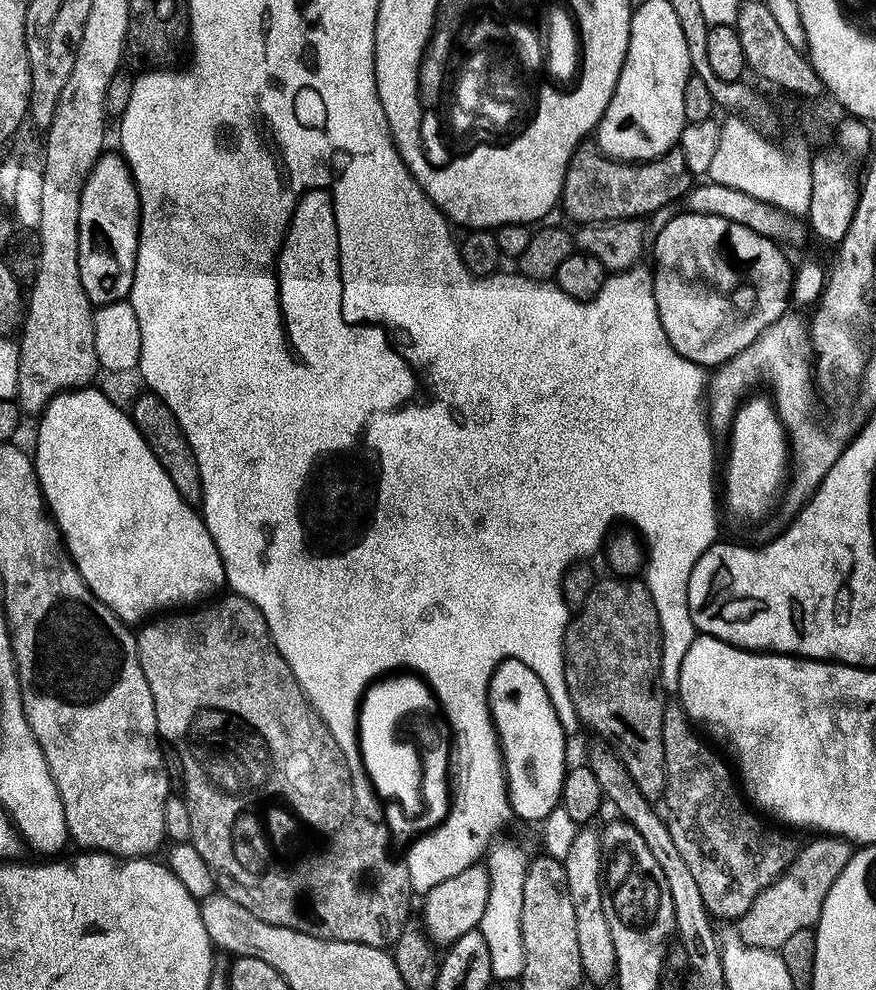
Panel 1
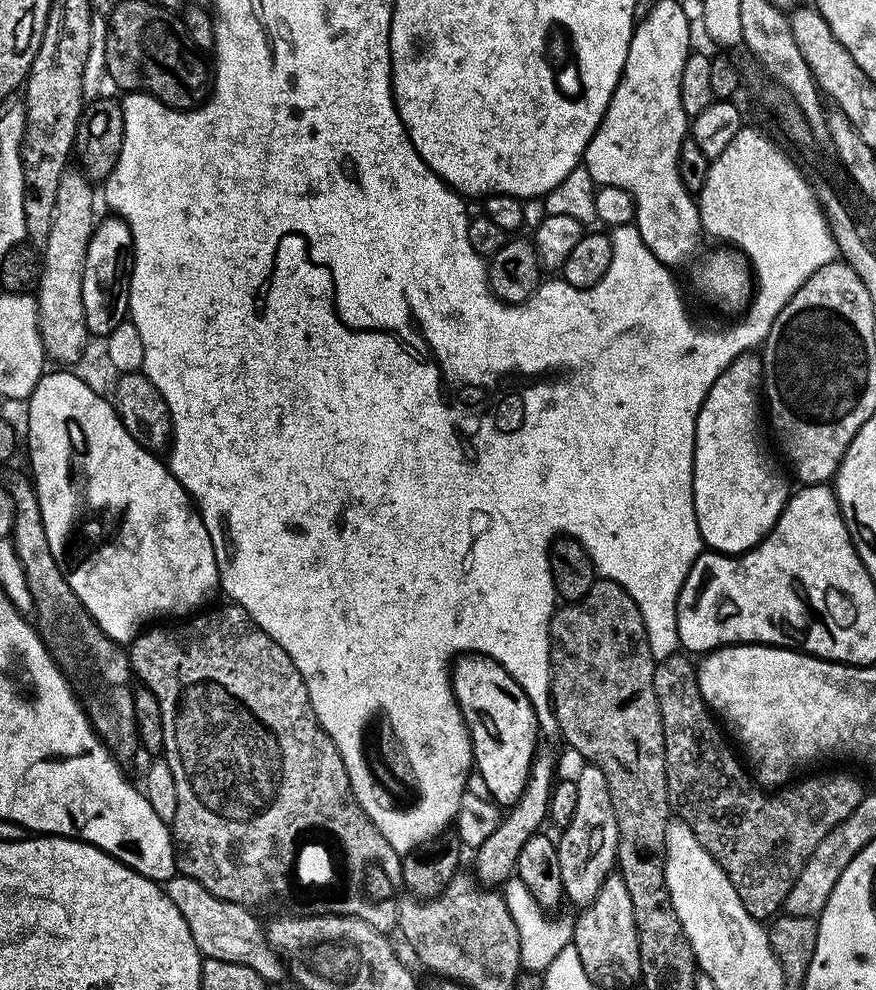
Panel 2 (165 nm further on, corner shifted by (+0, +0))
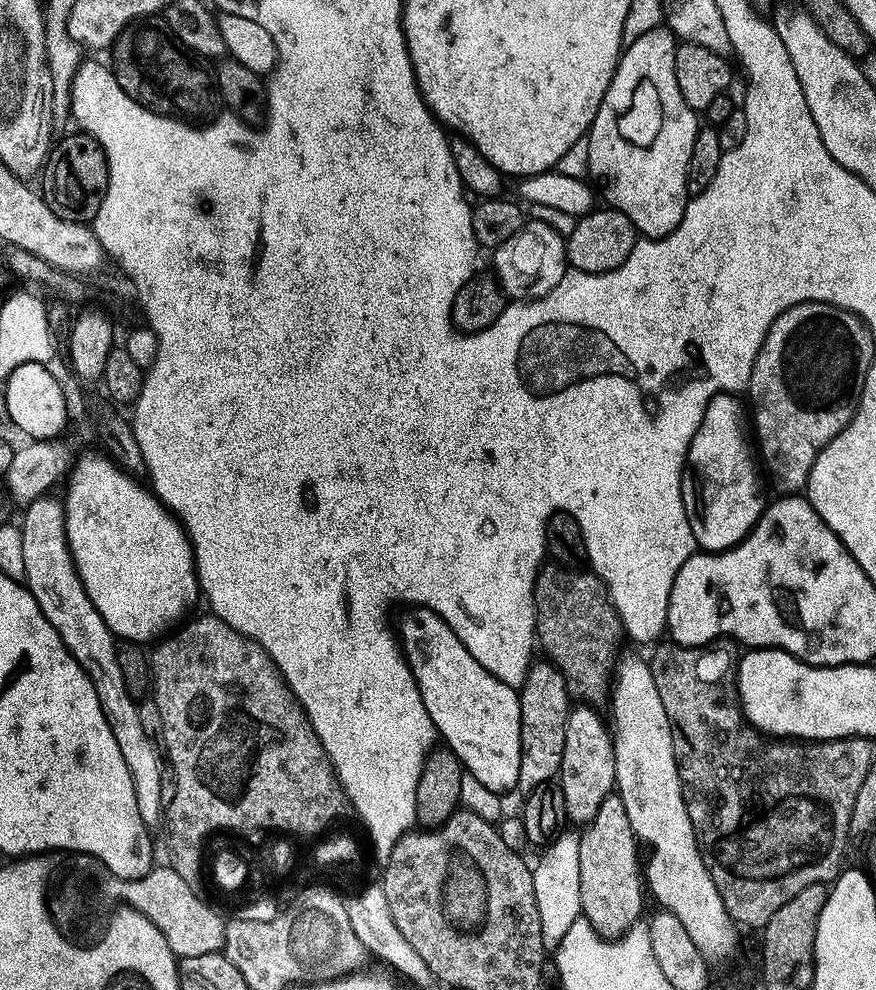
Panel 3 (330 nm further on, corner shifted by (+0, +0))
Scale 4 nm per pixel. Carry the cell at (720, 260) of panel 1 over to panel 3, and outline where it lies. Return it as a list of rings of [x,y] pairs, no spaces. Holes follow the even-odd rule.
[[[661,26],[650,29],[621,51],[610,86],[587,134],[588,172],[598,185],[599,195],[601,192],[611,207],[626,214],[626,218],[634,222],[637,233],[644,238],[659,238],[674,231],[678,222],[682,222],[684,207],[690,199],[686,170],[690,162],[690,150],[694,150],[698,116],[690,106],[686,106],[686,98],[682,98],[682,90],[678,90],[678,78],[674,78],[677,43],[673,32]]]

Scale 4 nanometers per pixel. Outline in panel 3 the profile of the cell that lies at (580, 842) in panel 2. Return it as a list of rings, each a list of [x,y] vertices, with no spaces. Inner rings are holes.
[[[573,707],[568,713],[558,786],[562,790],[567,819],[579,826],[587,826],[594,814],[598,814],[598,806],[602,806],[602,802],[613,795],[616,786],[616,759],[612,734],[605,717],[603,720],[592,708]]]

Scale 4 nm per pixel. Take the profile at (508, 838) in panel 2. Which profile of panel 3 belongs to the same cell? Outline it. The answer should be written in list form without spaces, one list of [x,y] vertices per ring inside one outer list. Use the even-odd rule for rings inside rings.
[[[540,658],[524,676],[524,684],[518,689],[520,698],[520,769],[518,788],[527,794],[549,782],[555,781],[562,766],[562,750],[566,742],[566,721],[570,711],[568,704],[569,681],[556,669],[555,664]]]

